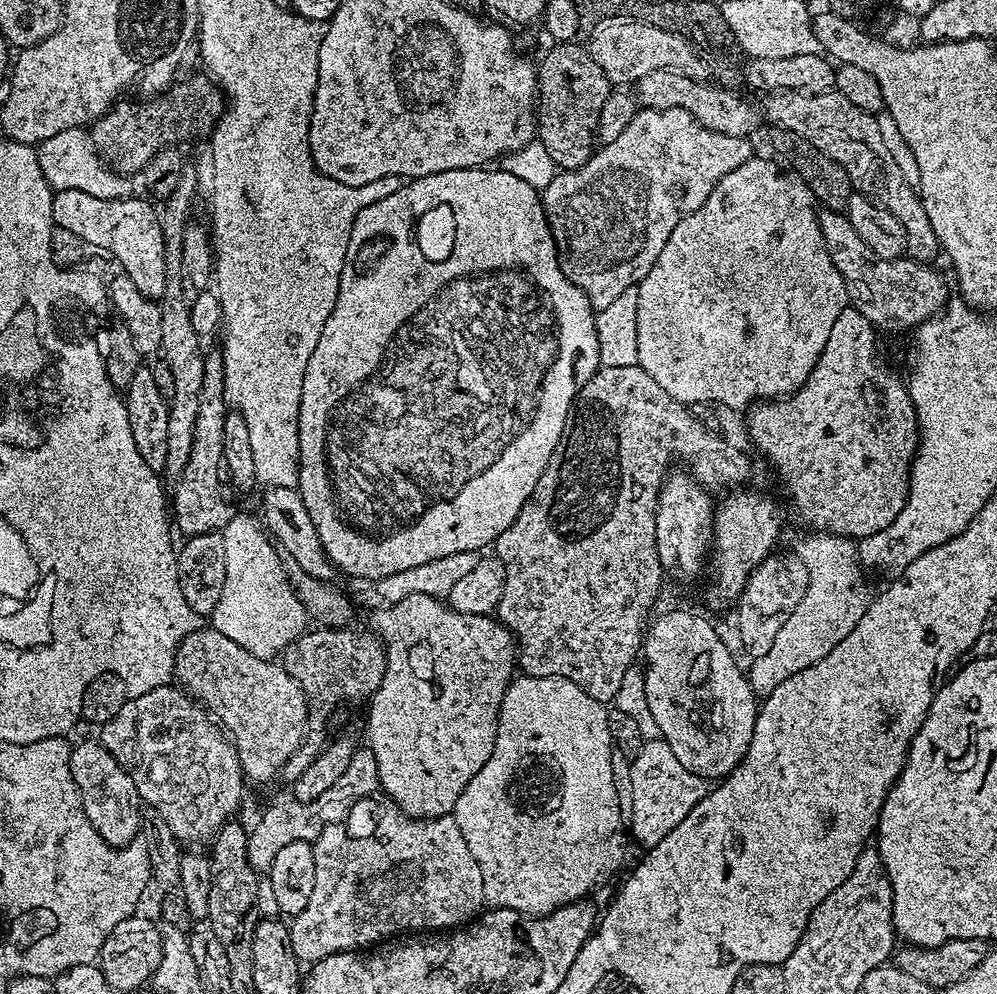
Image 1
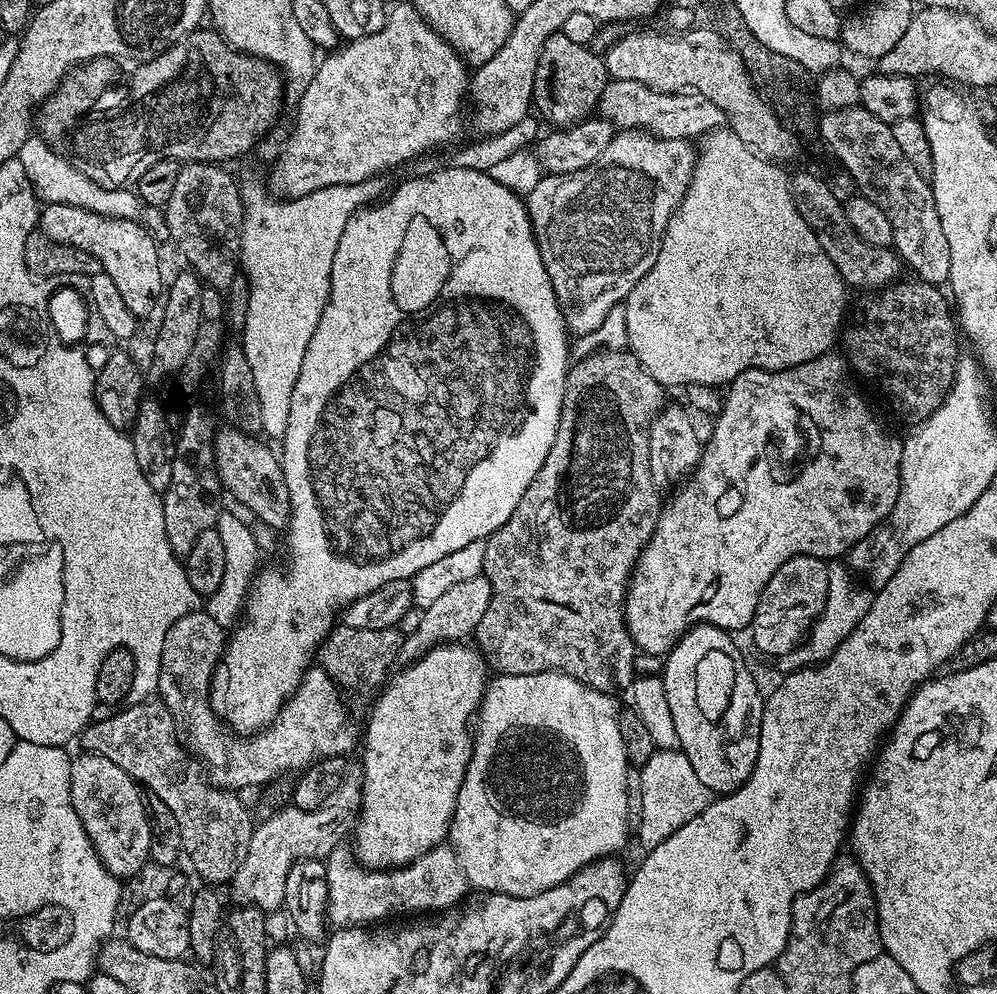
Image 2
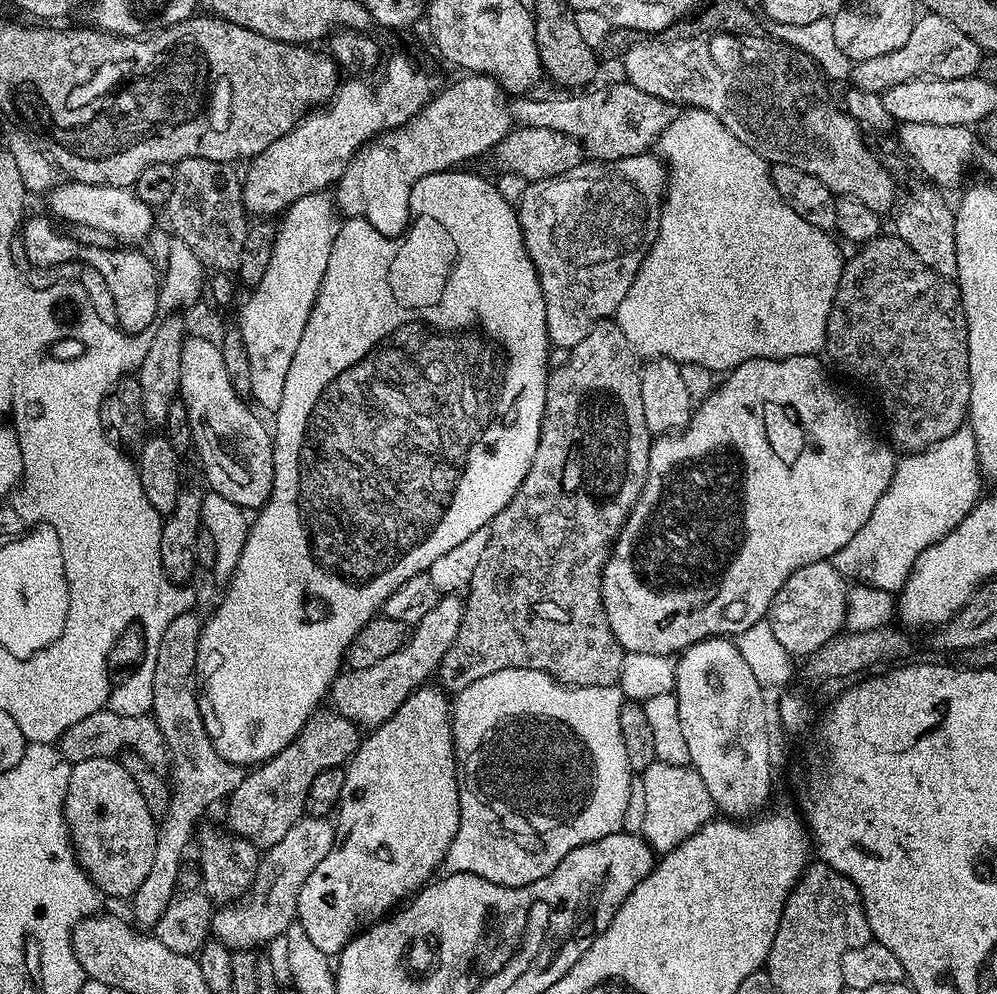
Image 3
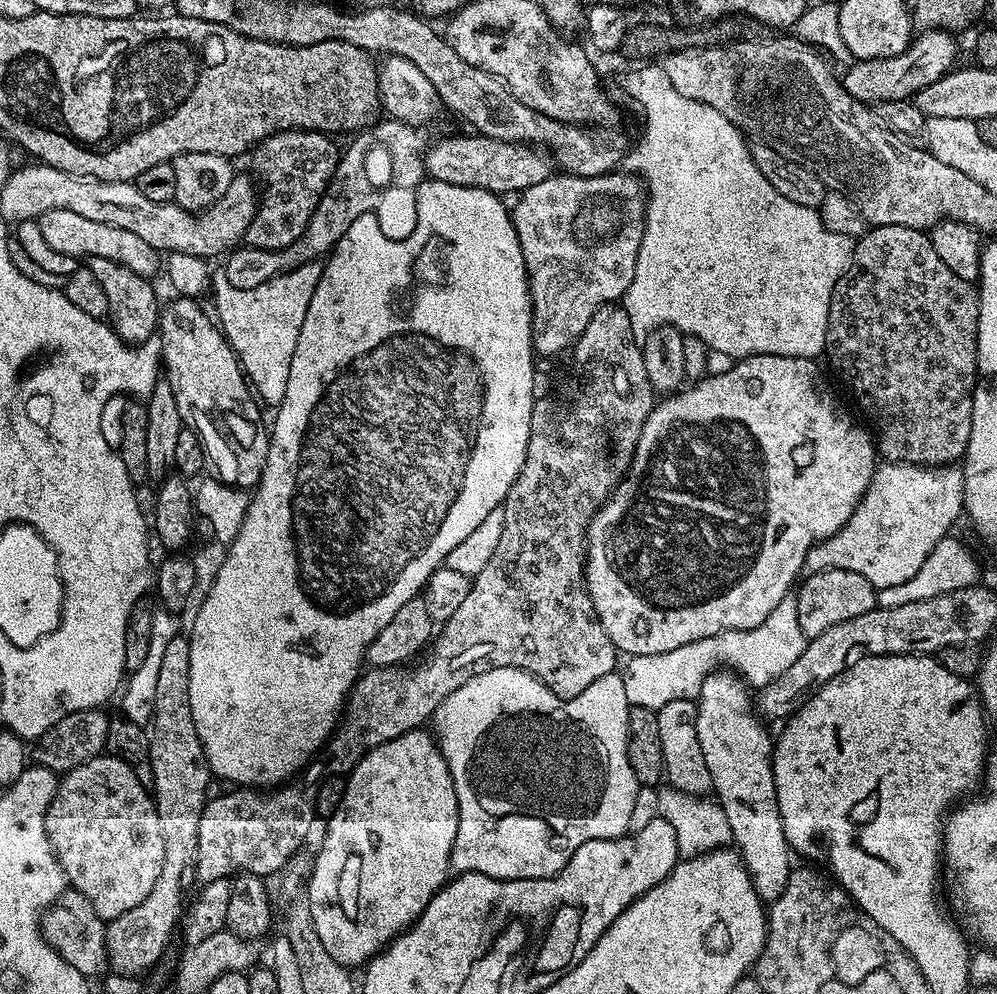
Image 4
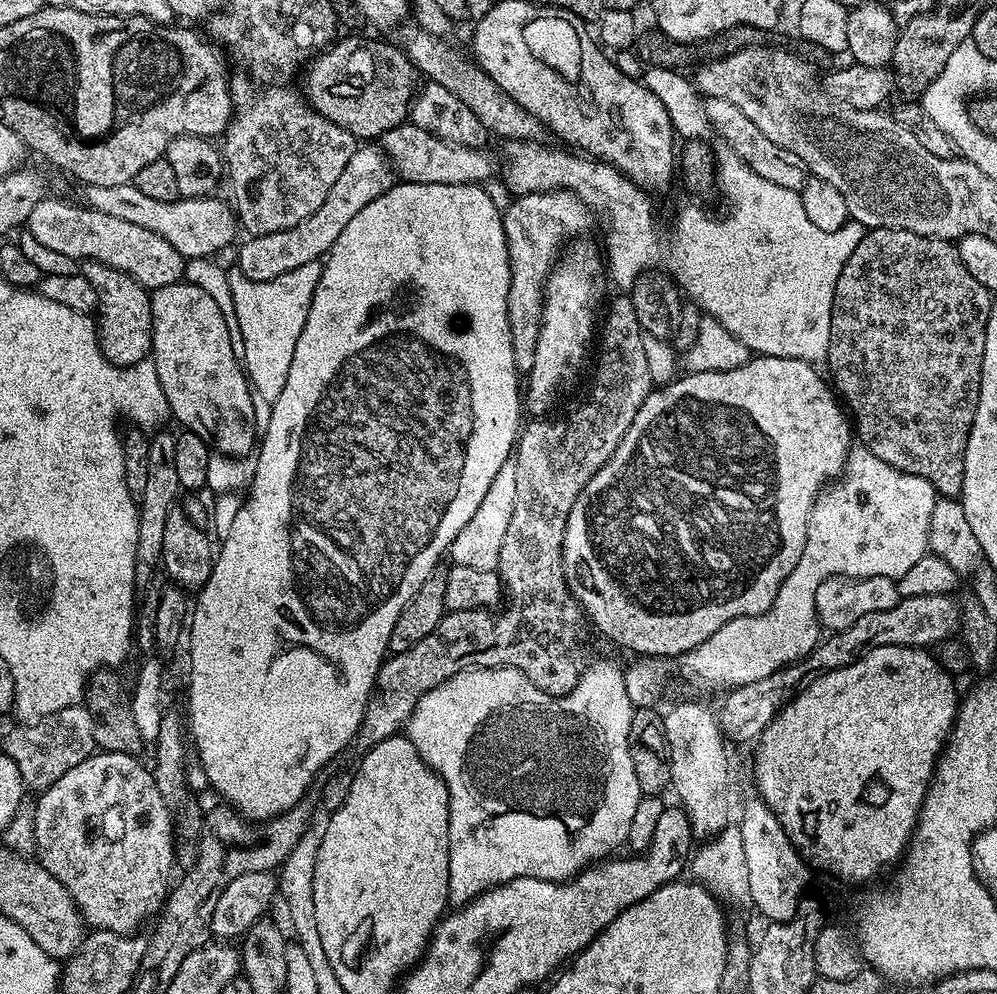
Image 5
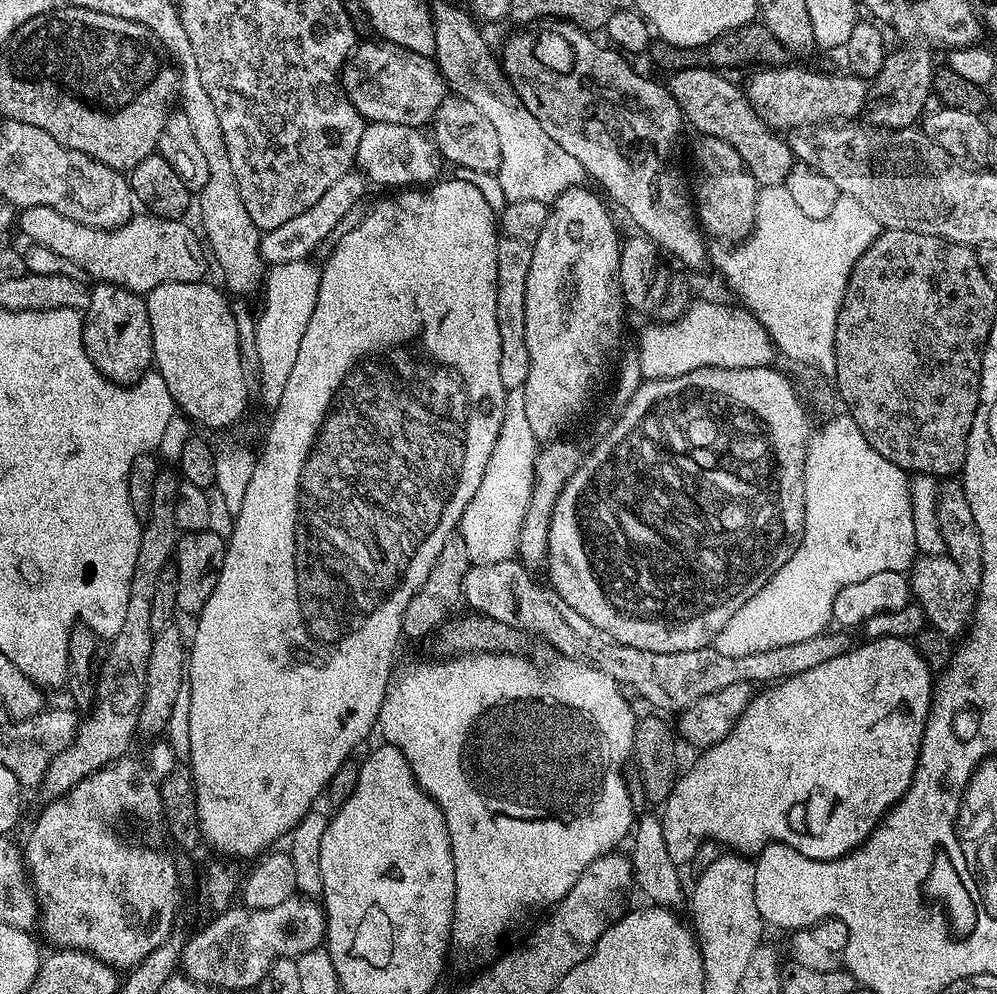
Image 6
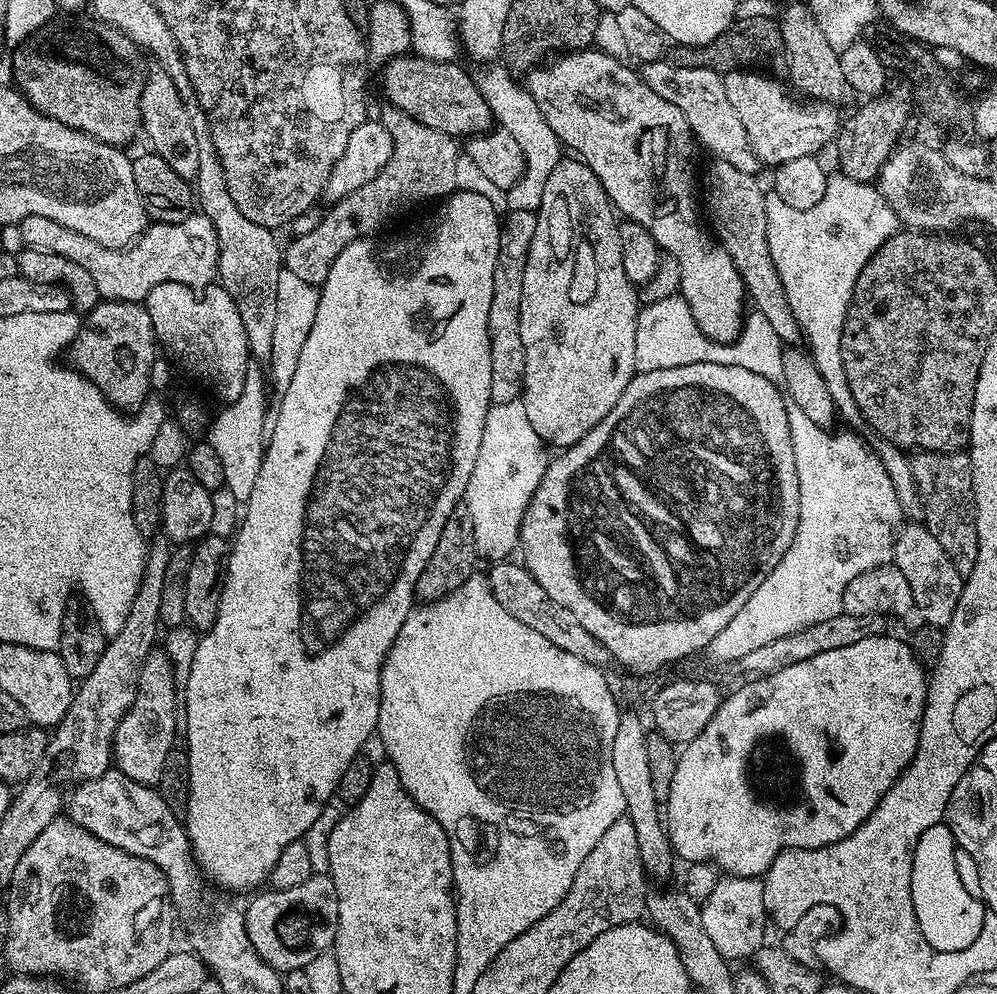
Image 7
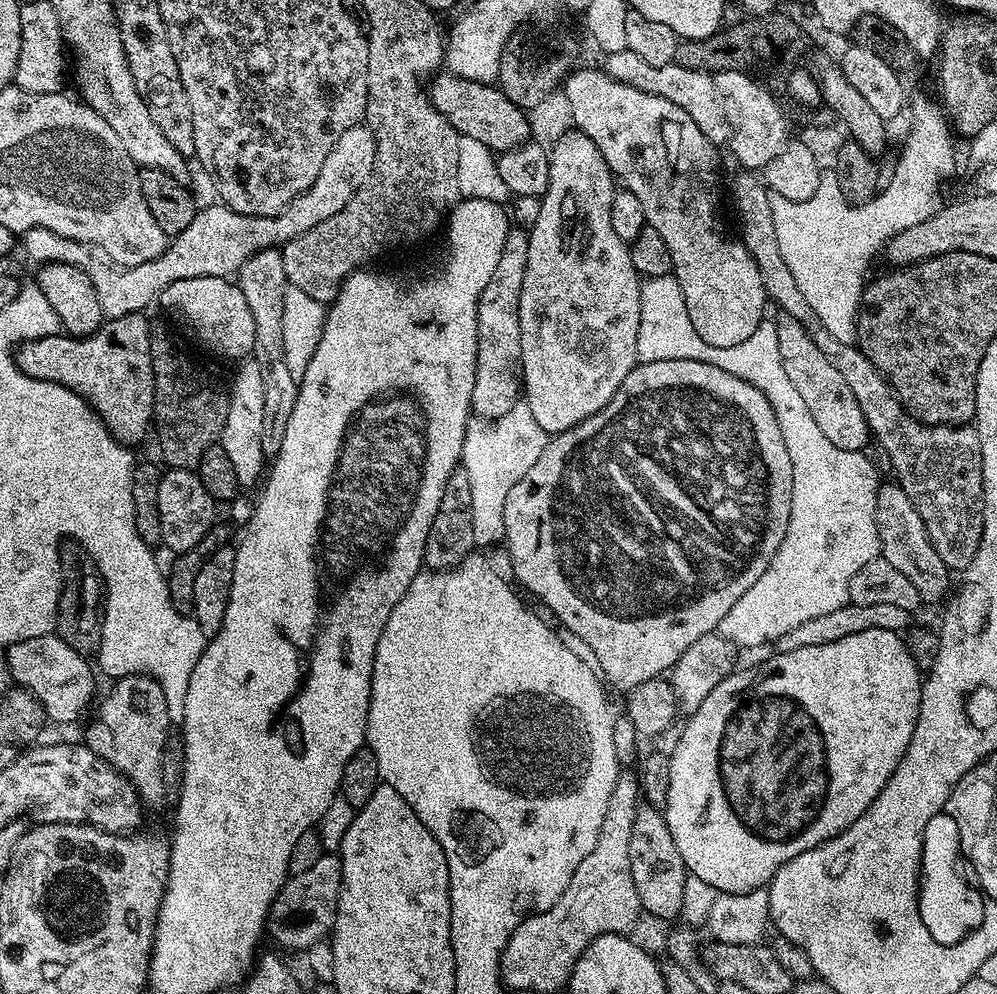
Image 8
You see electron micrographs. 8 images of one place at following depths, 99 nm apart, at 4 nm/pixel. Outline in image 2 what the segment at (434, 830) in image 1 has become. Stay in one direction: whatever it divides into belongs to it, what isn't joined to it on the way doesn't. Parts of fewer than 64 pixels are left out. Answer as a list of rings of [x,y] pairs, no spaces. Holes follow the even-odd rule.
[[[447,843],[432,848],[414,862],[400,868],[369,870],[359,863],[347,847],[336,848],[326,857],[328,869],[328,910],[326,920],[336,928],[376,926],[387,916],[400,918],[403,912],[436,914],[463,901],[470,885],[456,857],[456,849]]]

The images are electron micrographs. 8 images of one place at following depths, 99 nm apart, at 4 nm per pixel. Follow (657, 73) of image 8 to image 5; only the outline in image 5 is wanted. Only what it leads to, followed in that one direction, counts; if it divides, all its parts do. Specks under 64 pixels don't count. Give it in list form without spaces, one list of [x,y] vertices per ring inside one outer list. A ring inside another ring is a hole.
[[[710,96],[703,101],[703,105],[711,131],[713,133],[716,131],[724,139],[721,141],[727,147],[734,149],[736,156],[750,165],[754,174],[758,174],[758,178],[766,178],[766,182],[774,182],[774,186],[786,186],[786,190],[795,192],[799,192],[804,187],[804,183],[810,178],[810,173],[804,167],[802,158],[778,146],[778,142],[770,142],[770,138],[766,138],[766,134],[762,134],[762,130],[758,130],[758,126],[754,126],[754,122],[750,122],[750,118],[746,118],[746,114],[738,110],[738,106],[734,106],[734,102],[726,102],[726,98]]]

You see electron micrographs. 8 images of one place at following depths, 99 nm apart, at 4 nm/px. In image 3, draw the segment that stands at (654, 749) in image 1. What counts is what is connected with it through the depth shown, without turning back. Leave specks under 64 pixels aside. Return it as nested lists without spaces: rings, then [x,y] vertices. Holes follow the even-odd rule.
[[[656,759],[643,772],[642,779],[646,786],[646,822],[642,835],[653,853],[674,850],[717,815],[718,809],[710,798],[710,790],[706,790],[706,782],[702,782],[696,769],[688,764],[670,765]]]

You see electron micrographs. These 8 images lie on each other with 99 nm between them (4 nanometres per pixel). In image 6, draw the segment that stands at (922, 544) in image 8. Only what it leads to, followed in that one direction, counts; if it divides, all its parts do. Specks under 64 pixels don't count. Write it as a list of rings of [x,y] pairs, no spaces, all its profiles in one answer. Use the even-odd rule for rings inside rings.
[[[946,554],[940,556],[917,555],[910,569],[910,592],[915,603],[924,611],[927,623],[942,634],[960,638],[969,631],[972,614],[976,611],[977,589],[966,582],[962,570]]]

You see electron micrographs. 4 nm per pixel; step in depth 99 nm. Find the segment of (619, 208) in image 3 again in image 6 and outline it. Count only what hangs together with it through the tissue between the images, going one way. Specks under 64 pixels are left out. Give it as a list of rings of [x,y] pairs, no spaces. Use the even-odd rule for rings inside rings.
[[[542,202],[508,203],[504,211],[499,213],[496,222],[496,309],[498,339],[502,342],[502,355],[498,357],[498,375],[506,390],[523,388],[530,374],[530,350],[526,350],[526,274],[530,274],[530,258],[534,258],[534,246],[538,246],[538,234],[542,234],[542,226],[546,226],[549,211],[549,205]]]

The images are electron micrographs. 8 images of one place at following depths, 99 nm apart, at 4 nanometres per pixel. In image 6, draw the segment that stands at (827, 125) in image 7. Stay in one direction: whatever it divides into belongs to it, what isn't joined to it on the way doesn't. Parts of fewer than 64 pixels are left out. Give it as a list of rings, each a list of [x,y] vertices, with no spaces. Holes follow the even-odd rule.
[[[792,67],[766,68],[749,75],[753,76],[746,87],[748,103],[769,128],[795,130],[825,122],[852,122],[863,113],[869,81],[851,74],[831,76],[828,72]]]

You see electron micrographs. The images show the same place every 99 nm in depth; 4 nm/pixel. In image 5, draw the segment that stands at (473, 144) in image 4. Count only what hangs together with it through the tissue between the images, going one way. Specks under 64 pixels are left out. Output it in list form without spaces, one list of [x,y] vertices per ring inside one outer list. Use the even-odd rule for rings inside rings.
[[[405,122],[392,128],[382,137],[387,163],[396,167],[401,181],[419,184],[479,184],[493,179],[498,172],[498,160],[484,148],[467,148]]]

